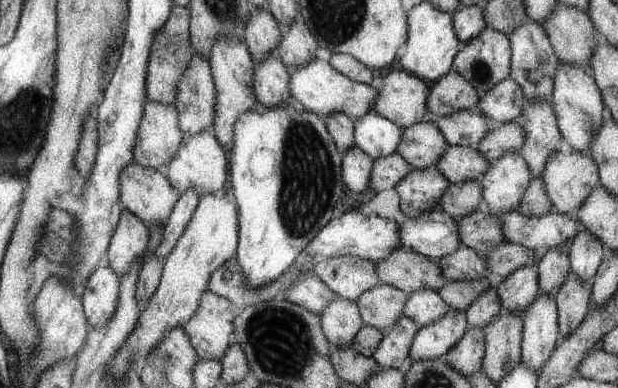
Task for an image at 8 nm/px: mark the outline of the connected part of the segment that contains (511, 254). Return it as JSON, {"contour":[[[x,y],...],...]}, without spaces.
{"contour":[[[508,242],[491,250],[484,258],[490,274],[494,274],[494,276],[498,274],[502,278],[506,278],[515,270],[528,265],[539,266],[538,258],[532,249]]]}

